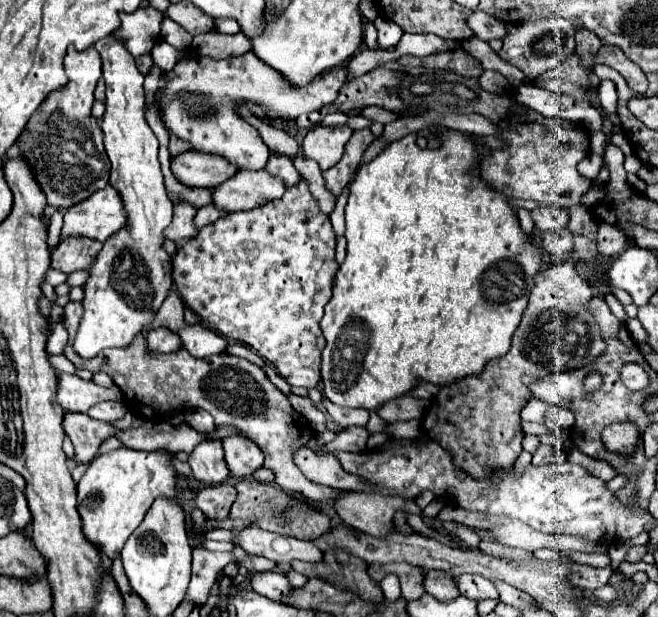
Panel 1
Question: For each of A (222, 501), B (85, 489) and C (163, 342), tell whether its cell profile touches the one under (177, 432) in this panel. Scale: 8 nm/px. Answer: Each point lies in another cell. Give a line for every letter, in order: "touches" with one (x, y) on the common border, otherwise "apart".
A: apart
B: touches (148, 451)
C: apart

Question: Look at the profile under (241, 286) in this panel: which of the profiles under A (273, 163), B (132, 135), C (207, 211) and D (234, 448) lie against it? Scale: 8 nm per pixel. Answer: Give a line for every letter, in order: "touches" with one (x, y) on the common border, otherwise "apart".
A: touches (294, 183)
B: touches (172, 273)
C: touches (211, 223)
D: apart

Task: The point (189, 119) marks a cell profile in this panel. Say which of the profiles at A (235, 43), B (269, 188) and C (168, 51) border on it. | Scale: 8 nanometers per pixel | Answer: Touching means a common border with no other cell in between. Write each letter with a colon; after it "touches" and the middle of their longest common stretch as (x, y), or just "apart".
A: touches (220, 57)
B: touches (251, 169)
C: touches (174, 66)

